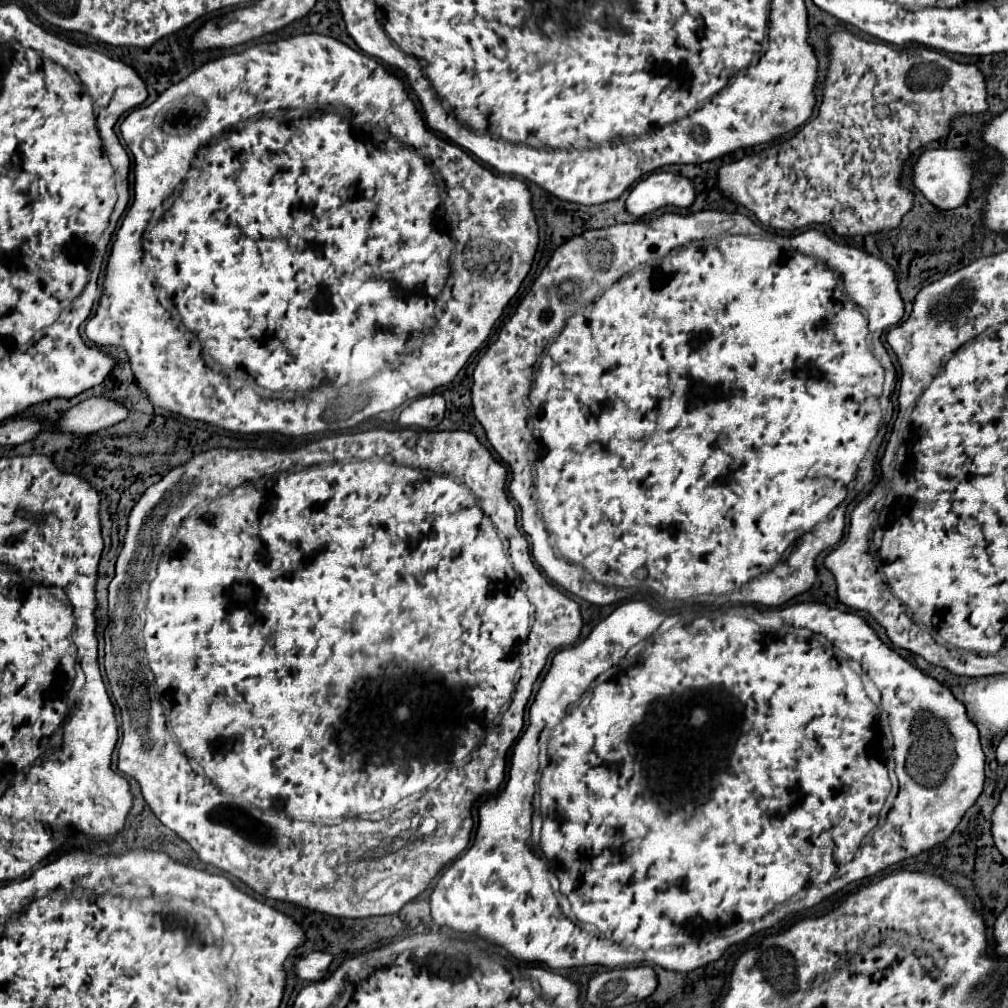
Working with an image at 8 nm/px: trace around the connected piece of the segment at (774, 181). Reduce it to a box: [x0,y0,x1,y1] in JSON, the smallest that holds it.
[715,30,987,236]

